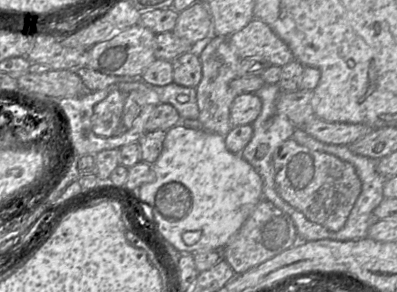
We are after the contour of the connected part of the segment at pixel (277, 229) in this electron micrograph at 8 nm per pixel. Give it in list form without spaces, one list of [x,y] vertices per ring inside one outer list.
[[[262,199],[245,220],[240,229],[229,239],[221,250],[221,259],[242,274],[297,243],[297,233],[291,217],[277,208],[272,202]]]

